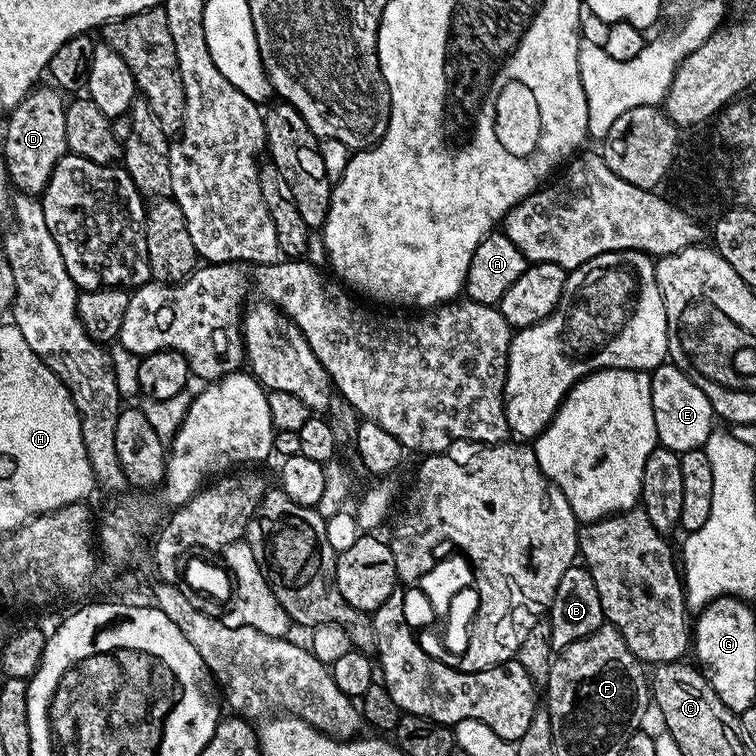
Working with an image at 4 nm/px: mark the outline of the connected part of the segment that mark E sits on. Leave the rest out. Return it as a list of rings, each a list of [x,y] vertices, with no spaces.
[[[671,362],[653,369],[650,378],[657,443],[677,453],[703,448],[716,422],[715,408],[706,394],[691,382],[682,369]]]

